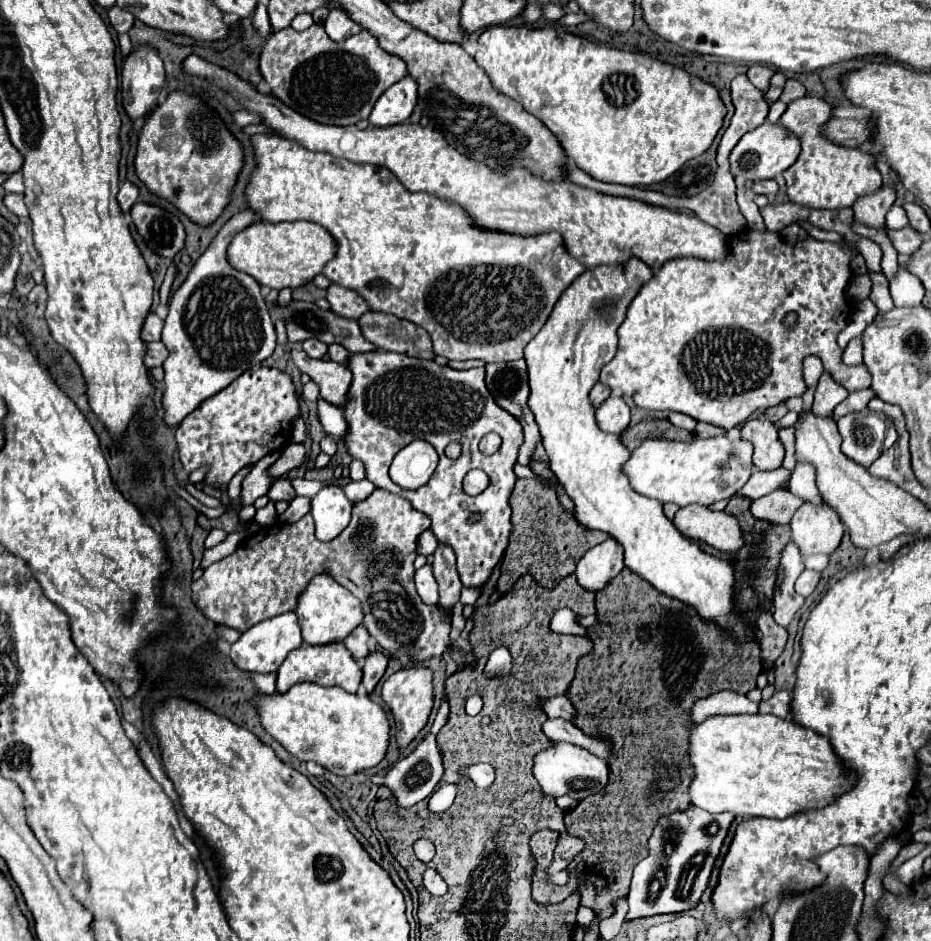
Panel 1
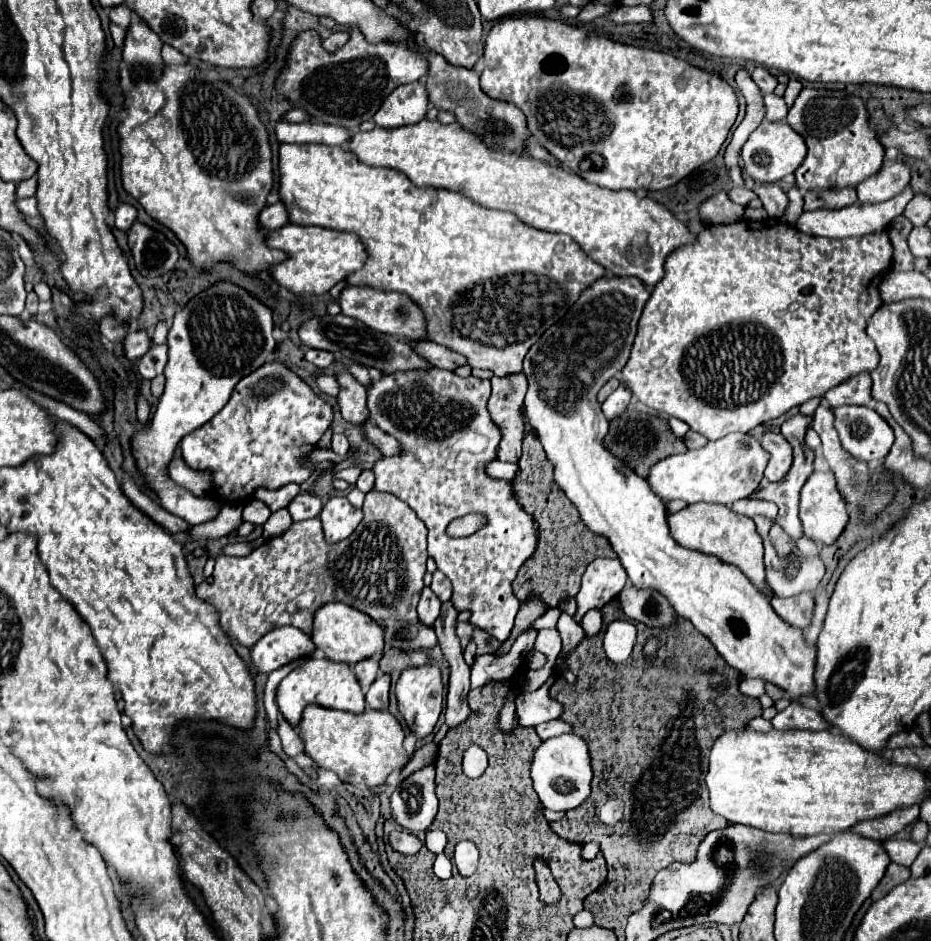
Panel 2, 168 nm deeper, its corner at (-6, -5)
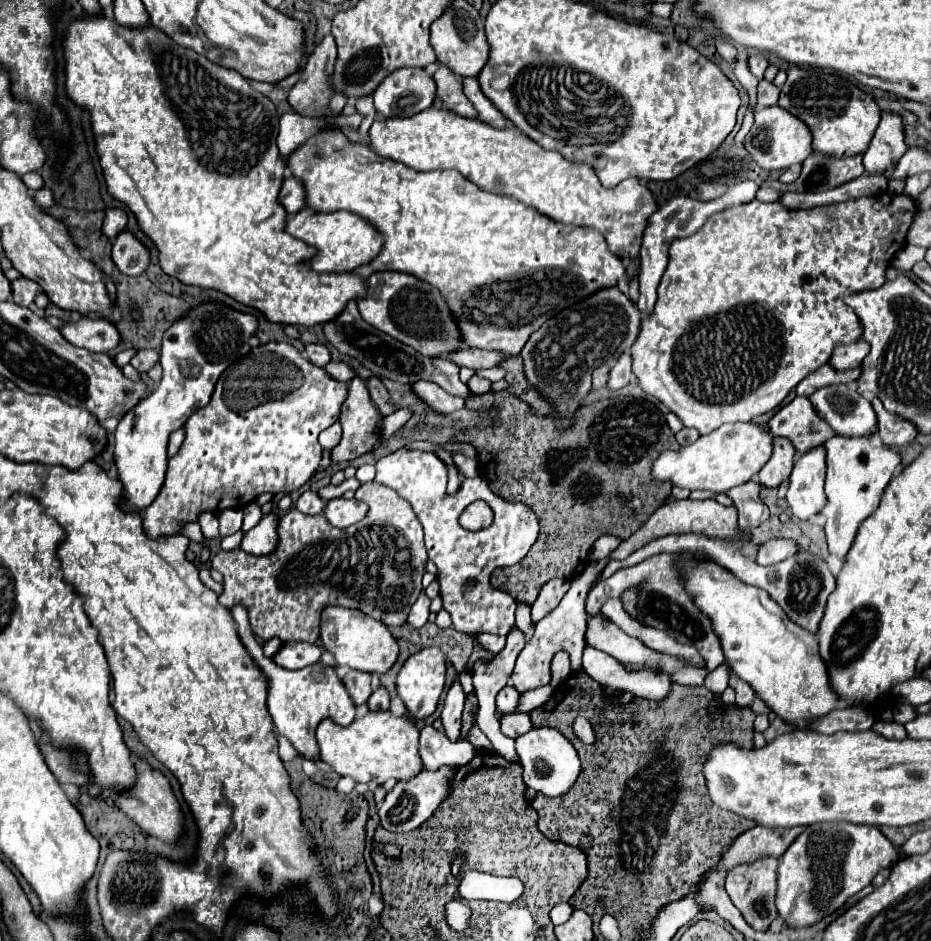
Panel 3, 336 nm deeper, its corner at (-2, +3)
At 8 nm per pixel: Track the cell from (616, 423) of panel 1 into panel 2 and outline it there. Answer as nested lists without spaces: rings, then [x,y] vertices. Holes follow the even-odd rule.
[[[621,383],[621,385],[601,403],[603,415],[605,415],[607,419],[613,419],[615,415],[621,415],[621,413],[627,409],[629,399],[631,399],[631,391]]]

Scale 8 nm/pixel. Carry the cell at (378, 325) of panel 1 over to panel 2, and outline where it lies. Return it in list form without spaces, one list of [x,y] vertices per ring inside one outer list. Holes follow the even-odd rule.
[[[417,341],[413,343],[415,351],[419,351],[419,355],[423,355],[433,367],[439,369],[447,369],[447,371],[455,371],[461,365],[467,365],[467,359],[443,345],[437,345],[433,341]]]

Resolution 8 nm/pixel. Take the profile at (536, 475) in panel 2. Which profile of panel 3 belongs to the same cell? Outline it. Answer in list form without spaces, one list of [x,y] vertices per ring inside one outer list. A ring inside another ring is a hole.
[[[485,393],[473,395],[465,401],[469,409],[483,409],[499,405],[499,421],[489,429],[473,429],[457,435],[457,441],[469,441],[479,451],[479,475],[487,477],[491,489],[509,501],[527,503],[539,519],[539,539],[531,551],[511,567],[495,569],[491,585],[507,591],[519,603],[535,603],[539,587],[547,579],[575,579],[589,565],[589,551],[601,535],[613,535],[617,539],[629,539],[671,495],[671,483],[655,481],[651,475],[651,463],[667,449],[679,449],[675,433],[669,429],[665,415],[649,401],[635,397],[615,397],[581,407],[575,423],[567,431],[557,431],[553,415],[533,415],[529,407],[511,393]]]

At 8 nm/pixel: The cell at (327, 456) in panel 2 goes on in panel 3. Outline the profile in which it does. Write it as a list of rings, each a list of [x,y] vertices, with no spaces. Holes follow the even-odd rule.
[[[399,409],[399,411],[395,411],[395,413],[387,415],[387,417],[383,417],[381,423],[379,423],[381,439],[387,439],[389,435],[393,435],[393,433],[409,419],[409,415],[411,415],[411,413],[409,413],[407,409]]]

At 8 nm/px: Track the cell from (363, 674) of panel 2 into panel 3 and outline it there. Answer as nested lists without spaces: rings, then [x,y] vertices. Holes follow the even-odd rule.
[[[349,671],[345,677],[343,677],[343,683],[353,699],[355,705],[361,705],[361,703],[367,703],[369,695],[371,695],[371,675],[367,675],[365,671]]]

